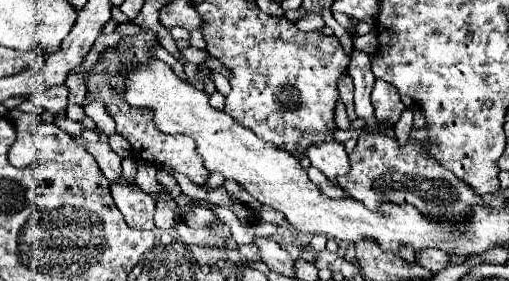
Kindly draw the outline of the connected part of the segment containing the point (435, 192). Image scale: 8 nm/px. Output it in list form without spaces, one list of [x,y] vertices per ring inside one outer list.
[[[367,134],[361,136],[355,150],[351,152],[351,170],[345,176],[337,178],[337,184],[355,200],[361,200],[367,208],[377,208],[377,200],[393,200],[393,204],[413,204],[421,208],[421,212],[429,212],[429,216],[465,216],[469,212],[469,204],[483,204],[483,198],[473,192],[463,180],[445,172],[433,158],[425,158],[421,152],[427,150],[421,142],[409,140],[405,148],[399,146],[397,140],[387,138],[383,134]]]

